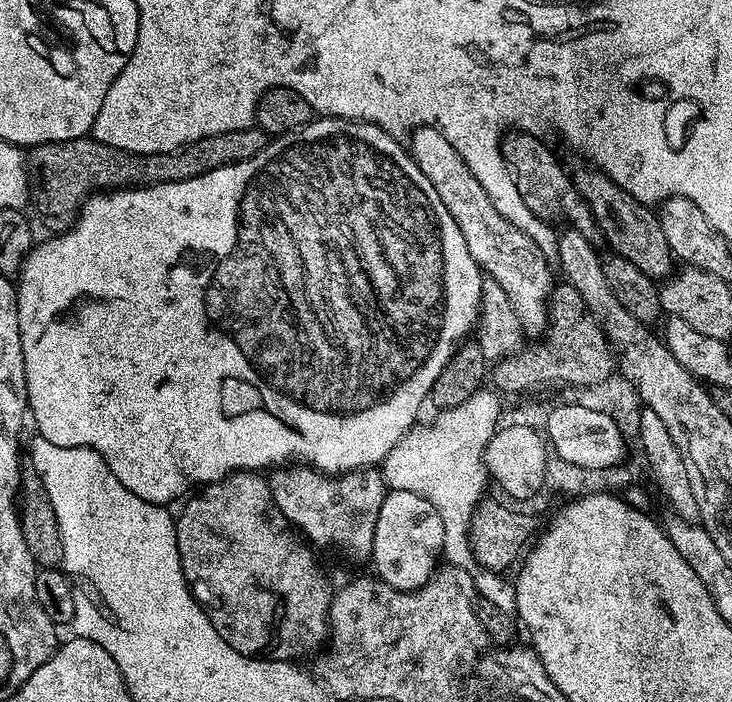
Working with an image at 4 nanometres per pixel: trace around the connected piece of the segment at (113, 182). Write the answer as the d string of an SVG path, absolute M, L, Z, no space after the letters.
M259 126L214 134L198 142L190 142L178 152L134 154L106 146L91 138L78 140L49 140L37 143L37 148L27 149L30 200L36 203L36 212L49 224L53 233L68 231L76 223L81 207L97 190L117 188L149 188L166 182L186 182L210 170L246 162L268 145L270 137Z

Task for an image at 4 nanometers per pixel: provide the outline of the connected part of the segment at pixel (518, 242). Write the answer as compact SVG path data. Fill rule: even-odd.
M437 128L415 129L410 139L412 139L412 148L410 144L412 161L418 166L418 170L422 170L422 174L426 174L426 178L430 178L430 186L434 186L434 190L438 190L438 198L442 198L442 206L450 210L450 218L454 218L458 230L462 230L462 238L466 238L466 250L470 250L470 258L474 258L474 262L487 279L498 282L498 286L506 290L506 298L510 298L510 306L514 306L514 314L518 314L518 322L522 326L525 337L543 337L548 331L548 301L554 287L550 261L544 257L542 250L538 250L530 234L522 234L518 226L514 226L509 220L502 218L498 210L494 210L494 202L490 202L490 194L482 190L478 178L474 178L462 154L458 154L458 150L454 150L454 146L446 142L446 138Z

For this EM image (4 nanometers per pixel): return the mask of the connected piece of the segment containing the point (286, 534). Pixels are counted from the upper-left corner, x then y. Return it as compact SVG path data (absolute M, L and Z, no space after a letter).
M231 472L230 475L223 476L221 480L216 480L213 484L203 485L199 491L187 497L186 503L188 505L181 510L180 516L178 512L175 517L178 554L182 562L184 577L188 580L188 587L192 590L192 597L204 609L204 613L208 615L214 630L218 630L218 634L236 652L262 660L287 660L292 662L297 659L295 656L304 656L307 652L312 652L311 654L319 653L325 647L330 636L328 611L332 605L334 588L328 585L328 580L324 577L324 572L320 569L315 554L311 552L313 549L293 531L287 520L281 518L278 506L272 501L272 491L267 479L260 472Z

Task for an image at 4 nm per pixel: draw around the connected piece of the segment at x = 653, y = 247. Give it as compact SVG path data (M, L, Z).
M592 166L587 167L571 173L572 184L580 197L590 206L599 235L605 236L612 247L609 249L615 255L634 262L636 269L650 278L667 277L673 271L674 257L666 242L666 234L662 234L659 215L649 205L638 202L638 198L626 194L626 190L622 190L604 172Z

